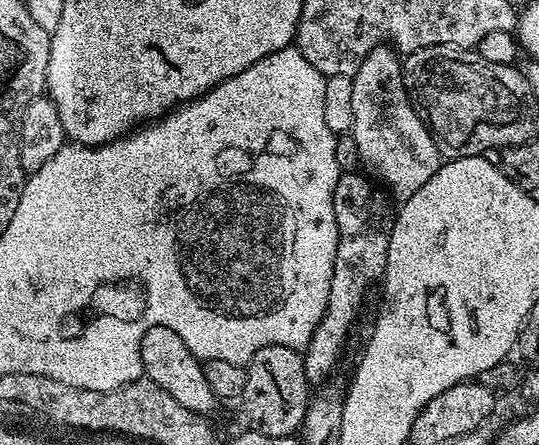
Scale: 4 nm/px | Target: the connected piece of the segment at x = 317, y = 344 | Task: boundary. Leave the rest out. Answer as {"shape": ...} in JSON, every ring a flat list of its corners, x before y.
{"shape":[[341,172,334,189,334,213,340,242,336,252,328,306,304,353,306,375,312,383,326,380,335,371,336,364,348,345,352,324,359,319,360,312,364,309,364,296,367,295,368,288,383,278,384,268,388,265,390,235,396,222,397,210,394,205,392,209,393,198,371,176,361,173]]}

